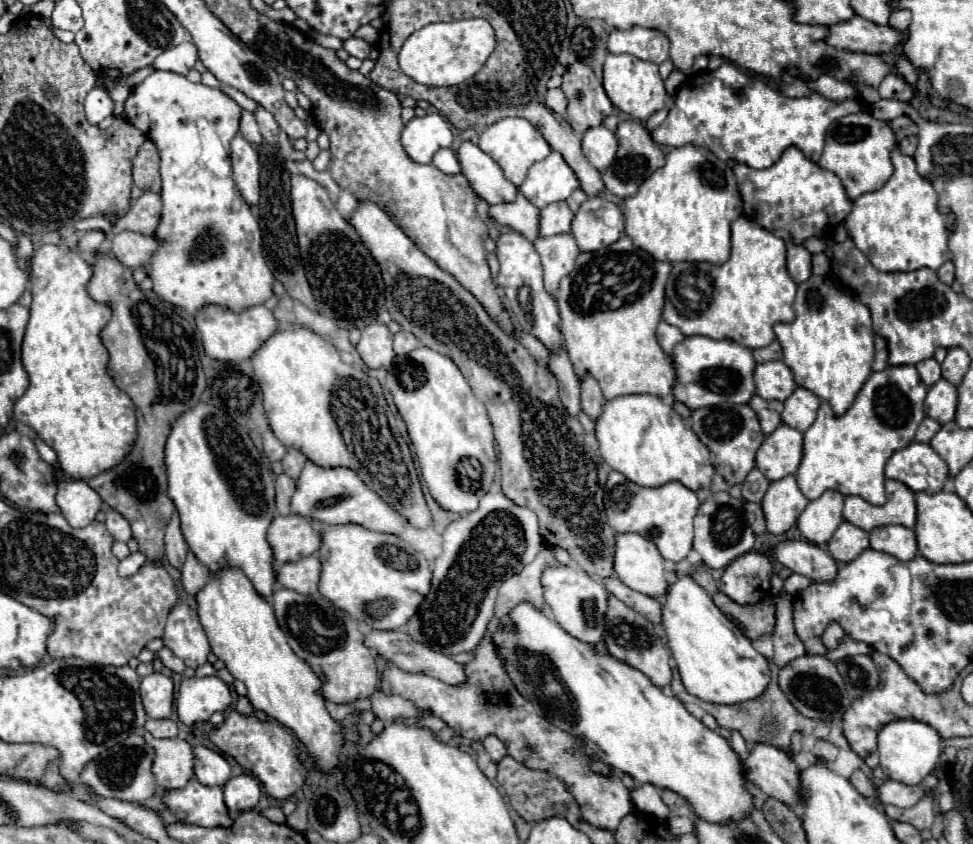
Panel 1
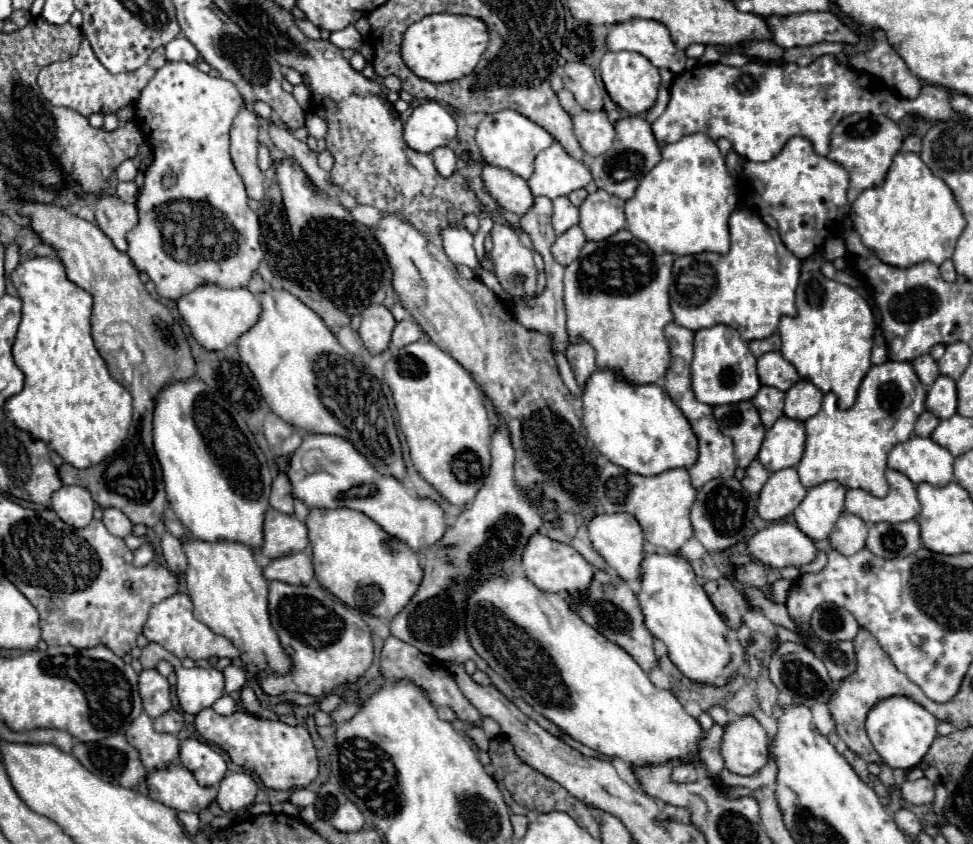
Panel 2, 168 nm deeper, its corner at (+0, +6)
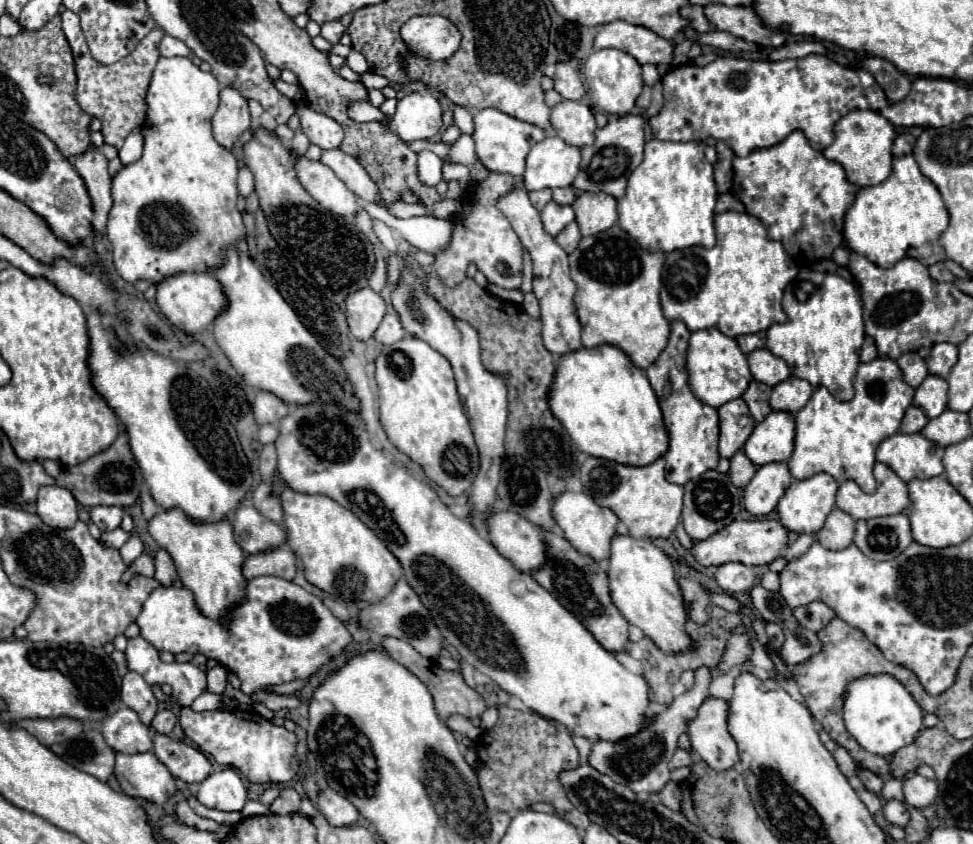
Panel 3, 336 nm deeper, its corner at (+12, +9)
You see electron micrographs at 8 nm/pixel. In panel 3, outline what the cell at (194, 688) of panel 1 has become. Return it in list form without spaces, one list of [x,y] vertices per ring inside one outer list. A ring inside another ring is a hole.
[[[143,637],[127,639],[125,657],[127,657],[127,669],[129,671],[137,671],[151,687],[153,685],[163,685],[163,683],[171,685],[173,687],[173,699],[181,707],[189,707],[207,689],[207,681],[205,681],[205,671],[203,669],[199,669],[193,663],[163,663],[159,659],[157,649],[149,641],[145,641]]]

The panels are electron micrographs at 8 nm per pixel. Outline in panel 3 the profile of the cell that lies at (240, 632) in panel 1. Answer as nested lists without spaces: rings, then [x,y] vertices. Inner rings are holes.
[[[171,507],[153,515],[147,521],[147,529],[155,543],[171,555],[179,579],[189,591],[193,591],[205,617],[221,617],[221,613],[225,613],[225,609],[241,597],[241,585],[245,585],[245,577],[241,573],[245,553],[237,549],[237,543],[233,541],[233,527],[227,517],[215,523],[203,523],[189,519],[179,507]]]

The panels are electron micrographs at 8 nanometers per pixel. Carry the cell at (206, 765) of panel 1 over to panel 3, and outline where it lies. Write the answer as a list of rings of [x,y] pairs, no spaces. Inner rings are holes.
[[[153,731],[153,751],[169,773],[185,783],[201,783],[211,773],[211,763],[199,749],[157,731]]]

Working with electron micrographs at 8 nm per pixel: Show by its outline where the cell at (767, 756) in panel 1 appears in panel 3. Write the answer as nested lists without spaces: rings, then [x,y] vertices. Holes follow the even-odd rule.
[[[707,697],[697,715],[687,721],[687,735],[693,753],[697,753],[711,769],[731,769],[737,757],[737,745],[725,729],[727,701]]]

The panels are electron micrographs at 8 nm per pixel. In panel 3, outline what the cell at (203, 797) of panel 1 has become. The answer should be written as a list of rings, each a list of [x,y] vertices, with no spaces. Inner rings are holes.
[[[153,751],[125,755],[115,753],[115,775],[127,779],[141,791],[141,799],[153,803],[165,803],[177,789],[171,773],[157,761]]]

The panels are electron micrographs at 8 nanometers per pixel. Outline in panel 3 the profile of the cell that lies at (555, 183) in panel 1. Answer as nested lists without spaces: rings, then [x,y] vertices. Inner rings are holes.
[[[547,137],[527,155],[527,171],[523,175],[525,189],[537,191],[547,187],[569,187],[579,173],[579,163],[579,147],[571,147],[559,137]]]

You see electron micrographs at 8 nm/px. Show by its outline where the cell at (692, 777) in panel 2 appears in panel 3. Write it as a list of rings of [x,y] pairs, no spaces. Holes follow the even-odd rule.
[[[679,747],[679,749],[675,751],[675,755],[671,757],[671,761],[669,761],[669,767],[671,767],[671,769],[677,769],[677,767],[689,767],[691,763],[693,763],[691,751]]]

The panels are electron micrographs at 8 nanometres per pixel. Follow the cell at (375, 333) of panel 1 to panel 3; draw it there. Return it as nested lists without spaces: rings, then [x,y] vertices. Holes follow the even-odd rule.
[[[363,287],[355,293],[351,293],[345,299],[345,305],[347,305],[345,315],[347,315],[351,335],[361,341],[371,339],[385,315],[383,297],[377,291],[373,291],[371,287]]]

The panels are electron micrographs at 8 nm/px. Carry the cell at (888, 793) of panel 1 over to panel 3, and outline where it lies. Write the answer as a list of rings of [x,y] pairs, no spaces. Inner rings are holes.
[[[913,775],[911,779],[903,783],[903,791],[905,791],[905,801],[911,807],[925,809],[937,797],[937,781],[921,777],[921,775]]]

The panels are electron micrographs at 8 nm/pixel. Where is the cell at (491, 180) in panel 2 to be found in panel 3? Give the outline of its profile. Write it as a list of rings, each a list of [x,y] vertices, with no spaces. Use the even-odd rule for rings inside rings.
[[[515,189],[501,197],[497,207],[509,219],[513,231],[521,239],[523,247],[529,251],[533,261],[533,293],[539,299],[541,321],[543,321],[543,343],[553,355],[565,355],[581,349],[581,323],[575,311],[573,297],[577,293],[577,285],[569,275],[569,255],[557,245],[557,241],[545,233],[539,211],[531,205],[525,189]]]

